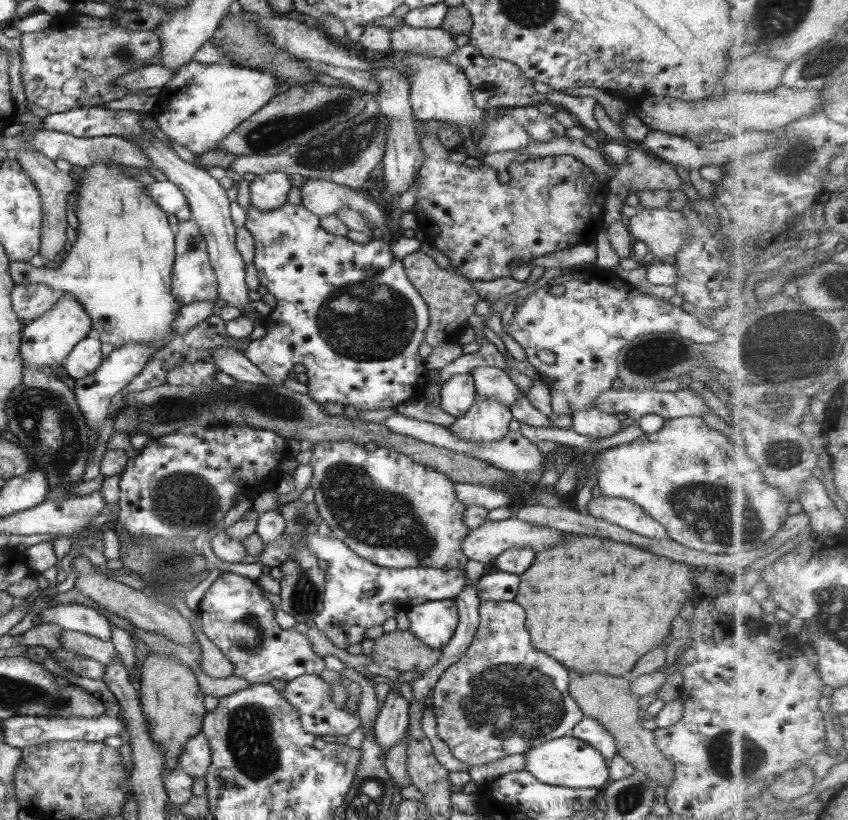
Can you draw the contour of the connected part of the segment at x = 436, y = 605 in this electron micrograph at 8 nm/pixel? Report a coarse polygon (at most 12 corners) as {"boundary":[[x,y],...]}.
{"boundary":[[452,599],[412,606],[408,631],[441,650],[459,624]]}

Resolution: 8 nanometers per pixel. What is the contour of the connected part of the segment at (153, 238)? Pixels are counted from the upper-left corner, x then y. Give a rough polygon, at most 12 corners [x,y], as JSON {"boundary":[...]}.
{"boundary":[[124,165],[75,170],[78,237],[15,283],[114,348],[170,342],[176,234]]}

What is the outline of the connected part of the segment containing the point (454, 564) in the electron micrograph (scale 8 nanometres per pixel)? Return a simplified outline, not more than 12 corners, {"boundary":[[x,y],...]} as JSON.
{"boundary":[[316,443],[334,538],[384,568],[464,568],[455,482],[394,449]]}

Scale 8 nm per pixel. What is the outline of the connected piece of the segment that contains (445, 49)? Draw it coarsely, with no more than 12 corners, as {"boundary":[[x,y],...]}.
{"boundary":[[403,24],[390,29],[391,53],[445,58],[456,35]]}

